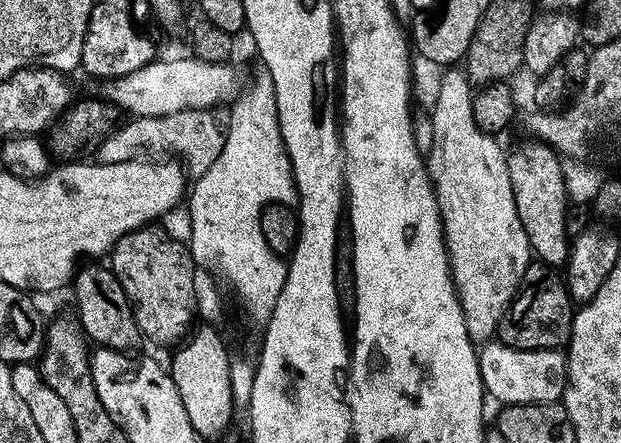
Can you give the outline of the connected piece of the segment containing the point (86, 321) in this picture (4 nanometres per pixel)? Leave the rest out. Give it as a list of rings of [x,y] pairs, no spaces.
[[[106,265],[85,266],[73,279],[75,306],[79,309],[77,321],[82,326],[83,333],[96,347],[124,352],[134,351],[136,349],[134,346],[141,342],[139,325],[135,323],[131,305],[117,276]]]

